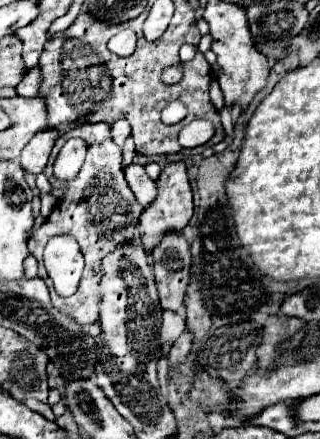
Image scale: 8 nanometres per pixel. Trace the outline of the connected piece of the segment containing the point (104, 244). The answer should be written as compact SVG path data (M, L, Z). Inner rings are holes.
M107 123L75 127L73 131L69 131L61 139L67 141L73 137L79 137L87 143L87 159L85 159L81 171L77 173L77 177L67 183L67 191L65 191L61 203L53 209L53 213L45 219L45 223L29 239L29 251L39 261L39 277L51 289L51 299L53 299L55 307L59 307L63 313L75 315L75 319L81 325L89 325L89 323L99 321L99 299L101 297L97 295L97 285L103 277L101 261L107 255L107 251L111 253L113 249L117 249L123 243L135 241L135 225L139 223L143 207L139 207L135 195L131 195L131 189L125 181L123 165L121 165L123 153L111 139L111 127ZM103 227L119 227L119 229L107 231ZM55 235L73 235L77 239L77 243L81 245L81 251L85 257L83 279L79 283L77 293L71 297L59 297L53 291L53 285L47 279L47 273L43 267L43 247Z

